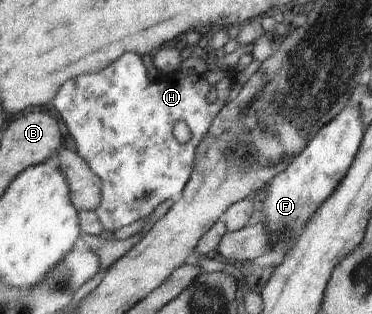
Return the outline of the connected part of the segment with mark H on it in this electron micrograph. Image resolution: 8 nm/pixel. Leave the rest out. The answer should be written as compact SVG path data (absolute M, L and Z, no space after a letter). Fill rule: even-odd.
M125 53L125 57L109 65L109 69L103 69L97 75L75 77L65 89L61 89L61 93L57 93L57 99L51 101L49 107L62 117L72 148L101 178L103 199L94 212L104 229L115 232L139 219L148 218L159 203L184 191L195 167L199 145L224 107L231 87L236 84L236 74L235 69L227 71L226 77L214 87L205 81L204 75L185 75L181 70L151 79L141 57L137 53ZM177 121L185 121L189 126L191 139L187 143L180 143L173 136L173 125Z

